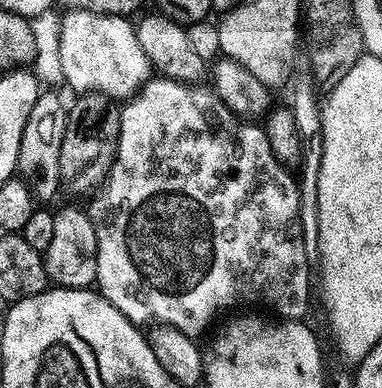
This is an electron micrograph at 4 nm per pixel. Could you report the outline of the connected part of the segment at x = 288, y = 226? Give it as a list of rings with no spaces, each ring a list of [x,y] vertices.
[[[150,79],[139,93],[131,98],[120,110],[120,134],[116,158],[108,180],[91,198],[92,206],[87,206],[88,218],[92,220],[94,235],[98,239],[98,271],[95,288],[122,315],[131,321],[161,323],[163,326],[182,331],[188,337],[199,338],[199,333],[215,319],[223,309],[231,307],[235,301],[261,301],[269,305],[280,319],[300,319],[308,309],[308,265],[302,223],[300,222],[300,187],[295,176],[270,151],[270,139],[259,124],[243,120],[231,113],[218,99],[211,88],[203,84],[184,85],[181,81]]]

